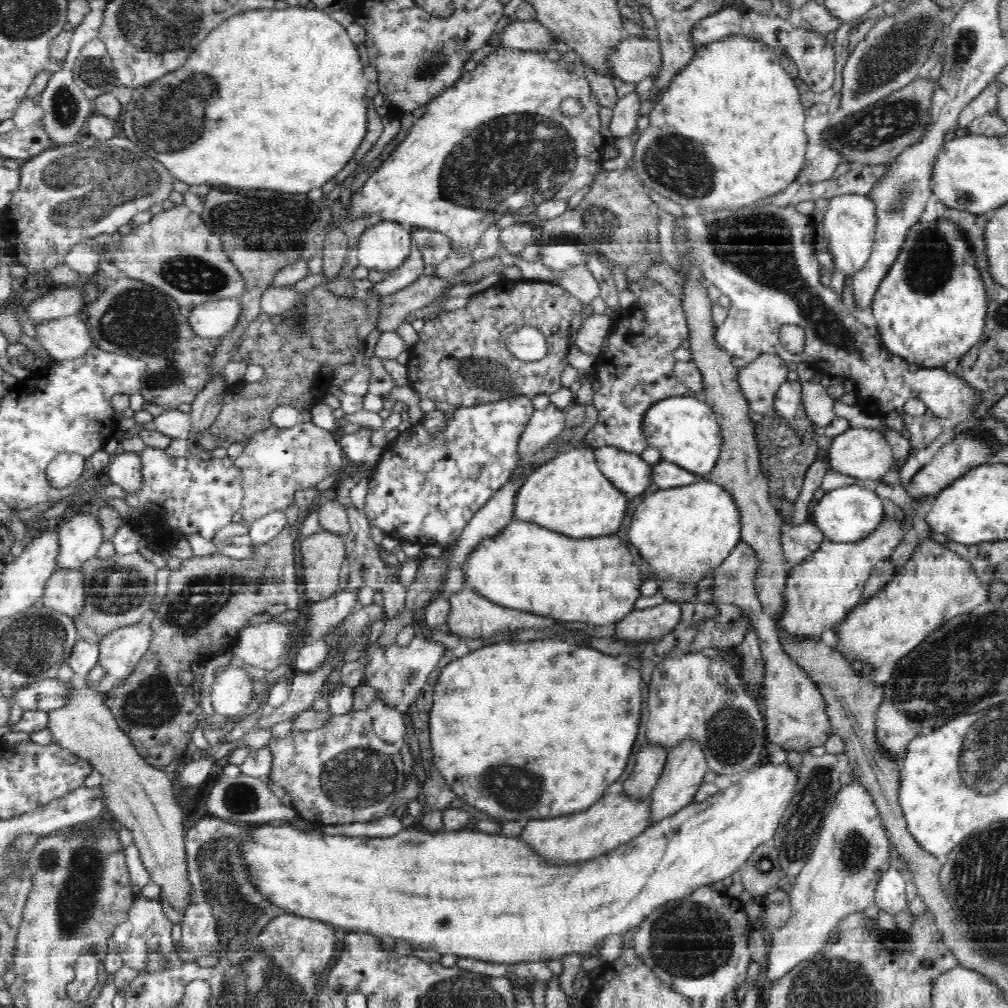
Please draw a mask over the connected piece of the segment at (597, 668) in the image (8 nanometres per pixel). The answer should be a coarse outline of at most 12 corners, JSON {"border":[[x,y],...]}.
{"border":[[502,641],[433,687],[433,761],[498,824],[620,778],[639,670]]}

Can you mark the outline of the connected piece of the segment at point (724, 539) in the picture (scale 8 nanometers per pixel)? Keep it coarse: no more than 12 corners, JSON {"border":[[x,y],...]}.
{"border":[[702,479],[658,489],[628,544],[652,576],[698,583],[741,540],[732,495]]}

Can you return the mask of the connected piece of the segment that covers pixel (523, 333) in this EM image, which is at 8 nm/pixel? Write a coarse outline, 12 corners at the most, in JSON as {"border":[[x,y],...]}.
{"border":[[530,326],[518,329],[506,342],[522,362],[547,354],[546,338]]}

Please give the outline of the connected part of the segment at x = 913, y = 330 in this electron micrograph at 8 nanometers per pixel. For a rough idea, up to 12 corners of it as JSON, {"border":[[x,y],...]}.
{"border":[[951,219],[910,228],[871,309],[888,353],[944,366],[988,301]]}

